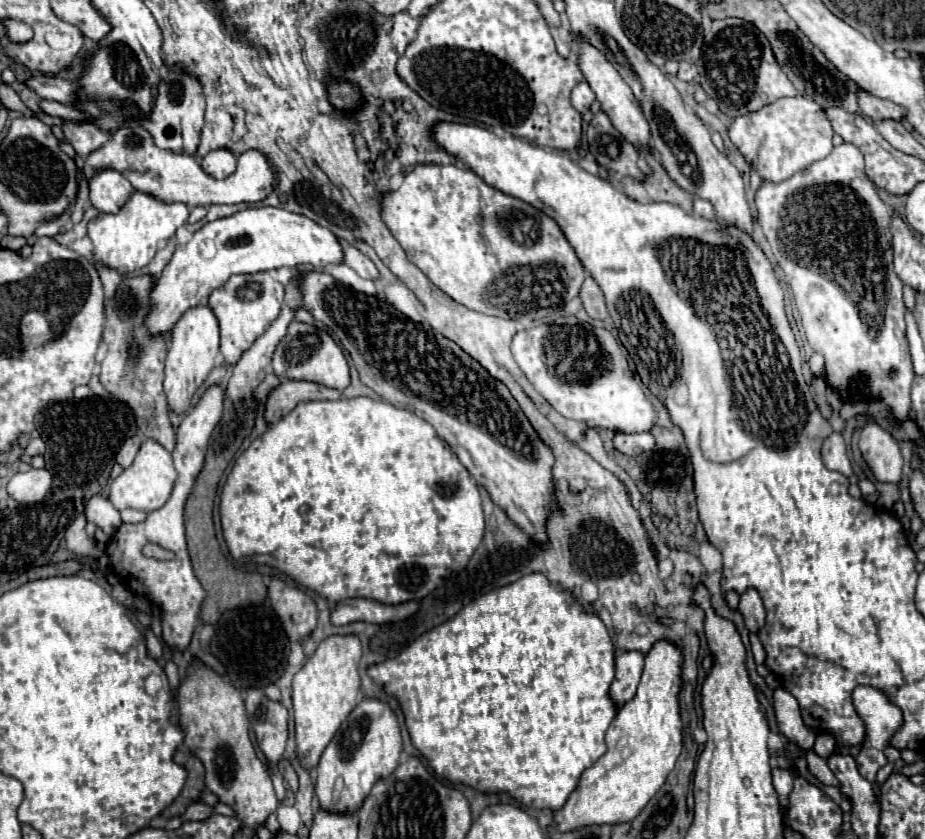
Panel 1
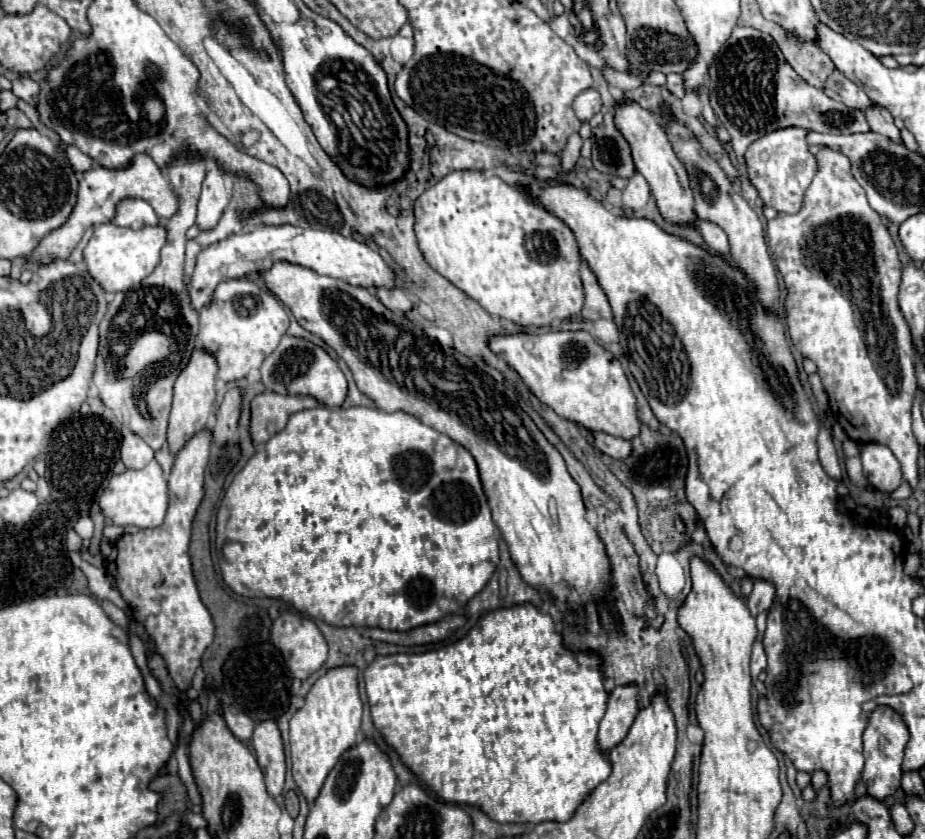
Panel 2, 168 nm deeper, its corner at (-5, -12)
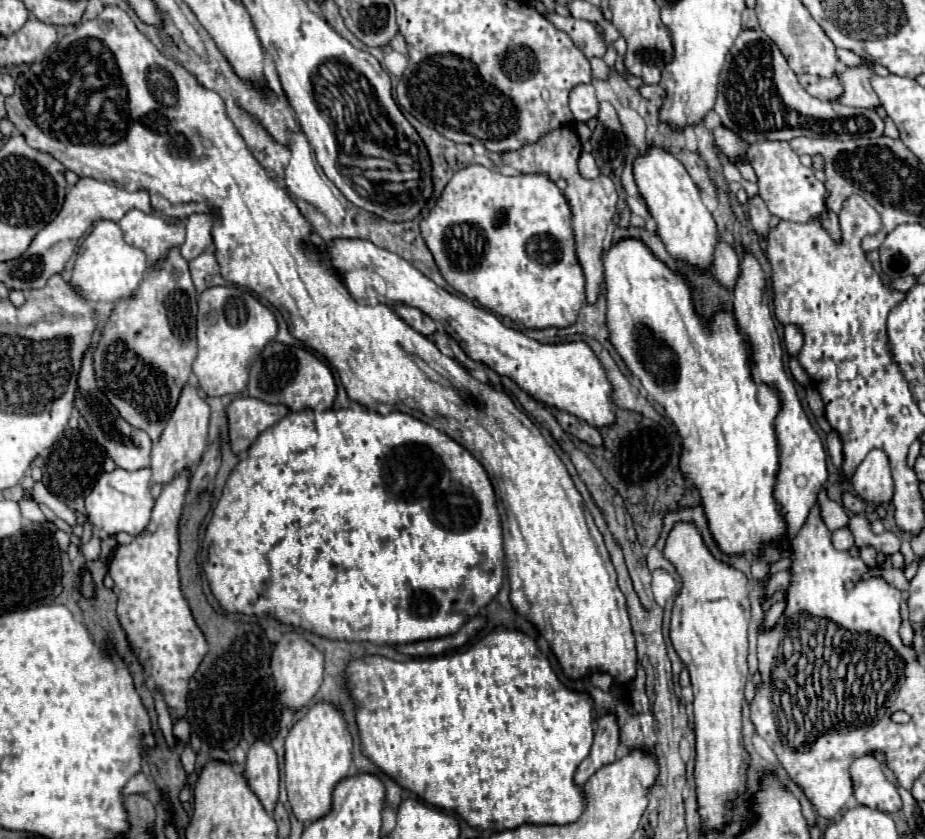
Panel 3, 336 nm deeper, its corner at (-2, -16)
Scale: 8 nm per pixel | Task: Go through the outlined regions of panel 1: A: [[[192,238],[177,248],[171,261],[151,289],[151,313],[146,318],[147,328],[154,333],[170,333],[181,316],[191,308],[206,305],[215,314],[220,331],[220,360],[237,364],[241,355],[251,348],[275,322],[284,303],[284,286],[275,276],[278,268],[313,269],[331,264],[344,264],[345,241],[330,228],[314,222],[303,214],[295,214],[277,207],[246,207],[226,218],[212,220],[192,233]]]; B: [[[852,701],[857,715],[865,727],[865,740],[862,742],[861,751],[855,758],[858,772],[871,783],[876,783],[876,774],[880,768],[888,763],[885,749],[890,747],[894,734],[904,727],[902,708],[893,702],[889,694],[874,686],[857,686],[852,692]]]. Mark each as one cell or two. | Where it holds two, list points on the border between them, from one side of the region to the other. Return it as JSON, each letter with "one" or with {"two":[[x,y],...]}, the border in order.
{"A":{"two":[[274,272],[264,270],[233,274],[205,300],[206,304]]},"B":"one"}

